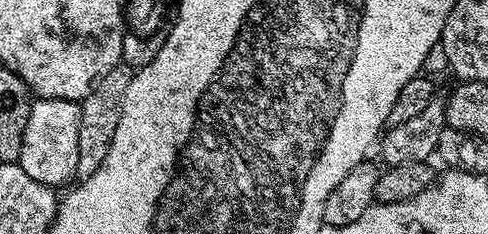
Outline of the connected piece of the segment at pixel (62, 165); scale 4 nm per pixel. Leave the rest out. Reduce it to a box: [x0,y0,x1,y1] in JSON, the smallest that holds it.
[17,100,80,186]

